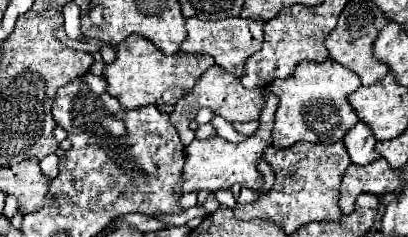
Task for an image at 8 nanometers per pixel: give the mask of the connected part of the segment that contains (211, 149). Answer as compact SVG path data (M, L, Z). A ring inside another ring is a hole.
M272 92L266 94L266 106L260 114L260 126L258 130L248 136L244 142L232 144L226 142L222 136L210 136L206 140L194 140L186 148L186 166L184 166L184 182L182 182L182 192L198 192L198 190L220 190L220 188L230 188L234 184L246 186L250 190L260 190L262 188L262 174L258 172L258 162L262 160L264 148L272 144L272 128L274 128L274 112L278 106L278 96Z

